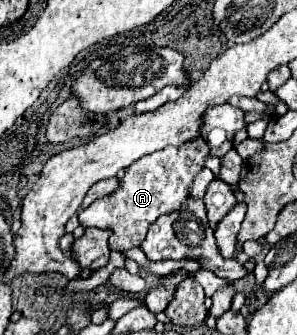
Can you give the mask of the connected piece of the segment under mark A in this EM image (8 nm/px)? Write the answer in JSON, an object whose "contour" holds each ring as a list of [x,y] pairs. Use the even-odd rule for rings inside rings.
{"contour":[[[196,138],[194,142],[188,142],[182,148],[168,146],[160,152],[148,154],[134,162],[124,178],[122,186],[110,194],[84,208],[79,214],[79,222],[84,228],[109,228],[115,233],[115,241],[110,241],[110,249],[125,252],[142,244],[148,226],[160,218],[162,214],[180,210],[186,204],[186,198],[190,196],[188,188],[194,180],[194,176],[204,168],[204,160],[208,158],[210,150],[204,146],[202,138]]]}

